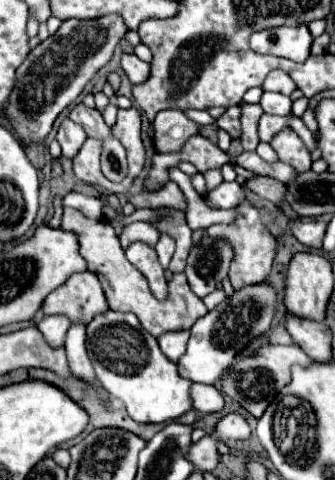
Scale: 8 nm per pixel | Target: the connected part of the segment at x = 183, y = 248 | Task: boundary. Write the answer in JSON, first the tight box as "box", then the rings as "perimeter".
{"box":[157,209,191,273],"perimeter":[[[167,209],[165,213],[169,213],[169,215],[165,215],[165,219],[157,225],[157,229],[161,233],[171,235],[177,243],[173,259],[169,263],[169,271],[183,273],[189,251],[191,251],[191,229],[185,223],[185,213],[179,213],[179,211],[173,211],[173,209]]]}

